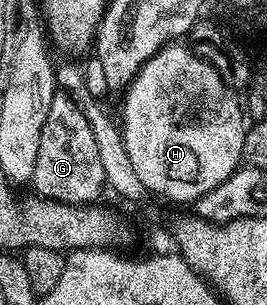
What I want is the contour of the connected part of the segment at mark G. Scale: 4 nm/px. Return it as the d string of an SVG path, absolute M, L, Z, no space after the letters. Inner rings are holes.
M58 94L51 102L51 114L43 122L43 138L39 138L39 158L35 158L35 174L31 181L42 200L59 204L93 204L107 185L98 147L91 125L69 95Z

